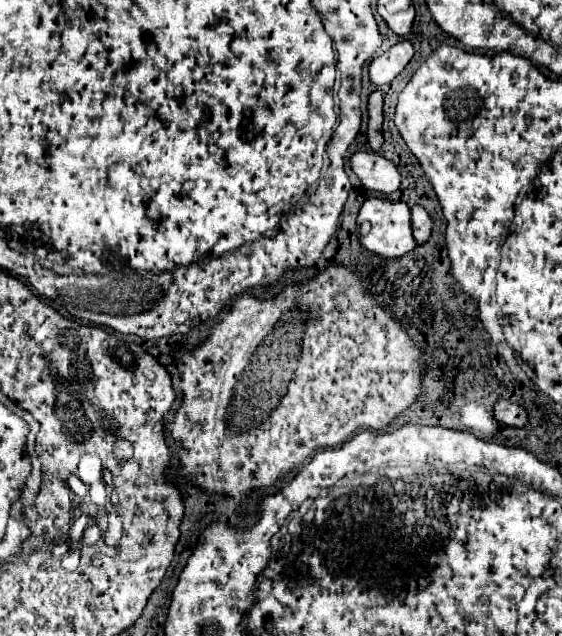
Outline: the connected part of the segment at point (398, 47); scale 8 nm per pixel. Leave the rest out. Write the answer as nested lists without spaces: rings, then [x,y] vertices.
[[[404,40],[404,42],[394,44],[388,52],[376,56],[370,62],[370,82],[376,86],[392,82],[406,68],[412,54],[414,54],[412,44],[408,40]]]

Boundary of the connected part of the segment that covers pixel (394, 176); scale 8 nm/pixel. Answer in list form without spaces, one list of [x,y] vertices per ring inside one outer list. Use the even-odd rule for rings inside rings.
[[[356,152],[350,158],[350,166],[360,178],[362,186],[370,192],[392,194],[400,186],[400,174],[396,166],[376,152]]]

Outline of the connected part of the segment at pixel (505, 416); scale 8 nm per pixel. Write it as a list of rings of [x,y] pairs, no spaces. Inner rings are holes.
[[[500,398],[496,404],[494,404],[494,418],[506,426],[524,426],[528,420],[526,420],[526,410],[518,404],[512,404],[504,398]]]

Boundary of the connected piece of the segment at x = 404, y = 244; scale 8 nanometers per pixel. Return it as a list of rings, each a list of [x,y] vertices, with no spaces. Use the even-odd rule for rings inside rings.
[[[368,198],[358,214],[358,224],[368,220],[372,224],[370,232],[366,236],[358,236],[358,242],[364,250],[370,254],[376,254],[380,258],[400,258],[414,250],[416,240],[410,230],[410,208],[404,202],[388,202],[382,198]]]

